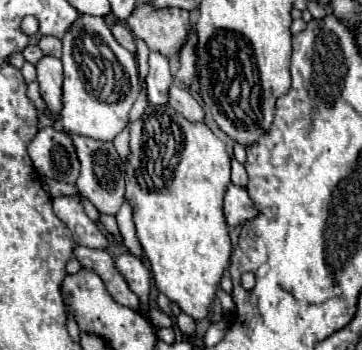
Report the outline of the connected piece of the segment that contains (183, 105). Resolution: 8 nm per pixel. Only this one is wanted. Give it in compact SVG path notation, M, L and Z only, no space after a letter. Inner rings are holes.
M172 84L168 90L168 104L182 114L188 120L202 120L204 118L204 110L202 106L194 100L194 96L190 94L190 90L184 84ZM202 110L202 112L200 112Z

